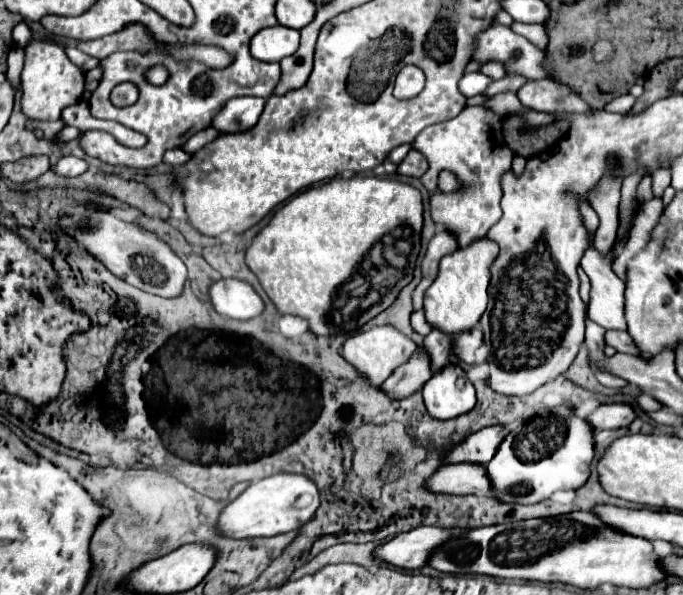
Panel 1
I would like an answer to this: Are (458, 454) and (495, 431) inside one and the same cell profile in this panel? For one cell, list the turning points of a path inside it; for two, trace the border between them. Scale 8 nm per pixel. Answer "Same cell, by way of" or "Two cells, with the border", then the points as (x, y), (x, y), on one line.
Same cell, by way of (466, 450)

